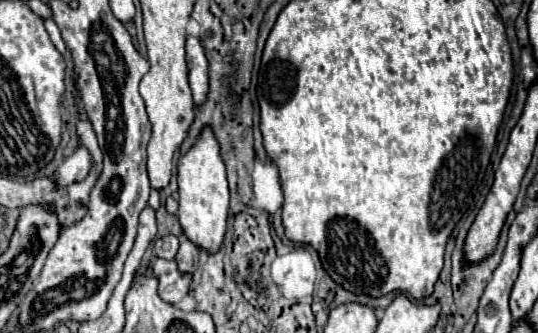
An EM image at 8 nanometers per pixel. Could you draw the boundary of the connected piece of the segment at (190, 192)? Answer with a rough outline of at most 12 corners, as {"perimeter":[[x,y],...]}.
{"perimeter":[[210,127],[178,159],[184,235],[214,253],[228,181]]}

